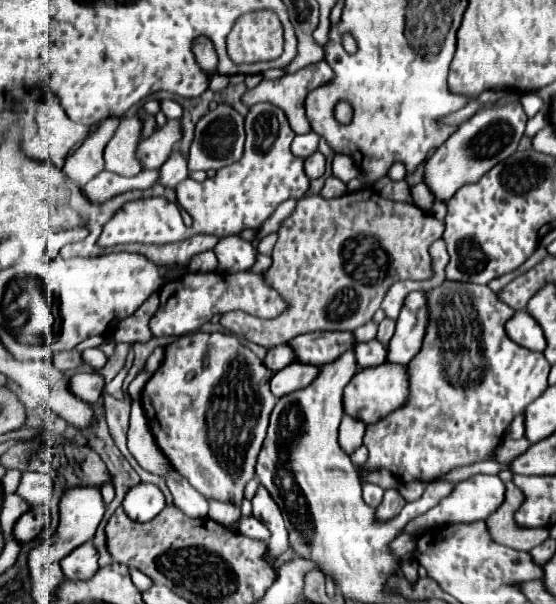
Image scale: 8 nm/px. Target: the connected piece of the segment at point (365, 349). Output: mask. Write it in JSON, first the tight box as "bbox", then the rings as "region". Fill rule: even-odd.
{"bbox":[354,340,386,368],"region":[[[370,340],[370,342],[362,342],[358,344],[358,350],[354,350],[356,360],[360,366],[368,368],[368,366],[378,366],[386,360],[386,346],[380,344],[378,340]]]}

